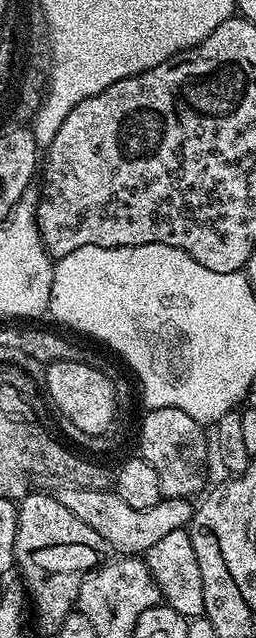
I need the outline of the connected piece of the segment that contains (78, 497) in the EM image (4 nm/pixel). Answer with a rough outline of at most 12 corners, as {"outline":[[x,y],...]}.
{"outline":[[113,489],[56,497],[122,557],[142,557],[189,528],[195,504],[163,498],[132,509]]}

